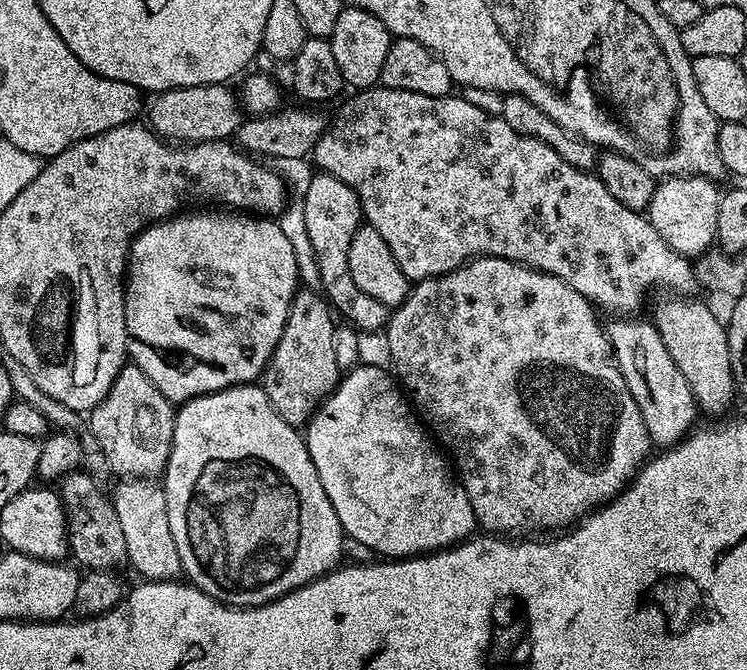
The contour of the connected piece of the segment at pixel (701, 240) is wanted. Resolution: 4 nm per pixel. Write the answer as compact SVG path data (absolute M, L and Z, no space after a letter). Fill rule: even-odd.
M669 176L661 179L654 190L654 198L650 198L650 206L646 209L646 215L650 223L654 226L654 230L658 230L658 234L662 234L662 238L674 250L678 250L678 254L689 258L703 256L705 252L713 247L716 240L716 227L718 226L718 206L720 205L720 198L722 195L721 189L716 189L717 185L709 180L707 176Z

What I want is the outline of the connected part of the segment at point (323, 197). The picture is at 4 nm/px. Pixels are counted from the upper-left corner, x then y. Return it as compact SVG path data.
M316 174L307 187L305 200L305 218L310 243L314 246L318 269L321 274L323 295L337 313L349 316L351 323L360 332L378 332L387 329L390 310L378 298L362 294L354 286L348 269L348 251L354 234L362 223L360 199L358 194L346 182L327 174Z

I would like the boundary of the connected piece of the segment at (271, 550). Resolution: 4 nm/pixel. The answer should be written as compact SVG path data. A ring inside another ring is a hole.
M256 382L234 384L231 388L196 396L192 400L183 401L176 408L172 449L168 464L162 473L166 510L170 518L170 534L174 534L174 542L178 545L178 558L184 567L183 575L207 596L213 596L222 604L231 604L234 608L257 608L269 604L271 600L282 598L294 589L306 586L319 576L326 575L341 563L340 555L344 552L344 544L346 545L344 531L338 522L338 514L334 514L334 506L330 506L330 498L326 498L322 478L318 478L318 470L314 470L314 462L308 453L305 437L296 432L299 431L276 413L263 387Z

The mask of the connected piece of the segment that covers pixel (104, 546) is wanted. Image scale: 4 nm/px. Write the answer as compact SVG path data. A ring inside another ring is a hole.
M77 470L66 473L59 484L58 491L68 519L68 546L71 555L76 555L75 563L85 564L83 567L88 570L116 570L119 564L127 565L122 522L118 522L111 499L100 489L101 481L87 470Z

